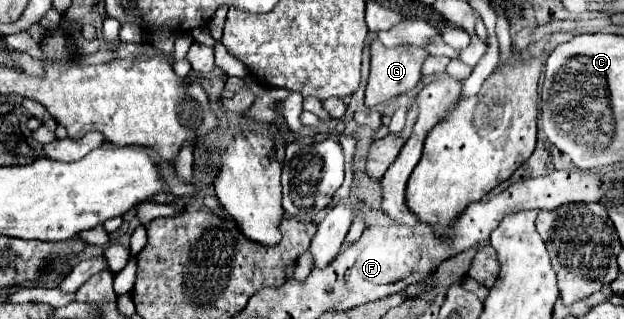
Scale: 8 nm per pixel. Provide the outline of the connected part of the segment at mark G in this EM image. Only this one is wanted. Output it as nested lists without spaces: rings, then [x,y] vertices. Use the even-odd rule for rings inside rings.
[[[375,39],[371,43],[371,73],[369,73],[369,83],[365,91],[365,105],[375,107],[401,93],[415,89],[415,85],[421,81],[421,65],[425,59],[427,59],[427,51],[421,47],[397,45],[389,49],[379,39]]]

